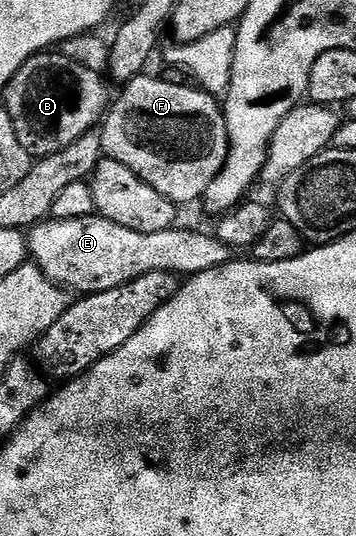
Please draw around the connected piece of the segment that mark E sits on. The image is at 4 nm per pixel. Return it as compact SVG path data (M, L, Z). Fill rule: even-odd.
M97 214L90 217L79 217L78 220L45 219L39 225L31 227L27 239L29 255L42 273L56 285L70 292L74 290L76 292L73 293L82 296L129 285L134 279L152 271L166 271L177 276L191 276L201 274L202 271L208 271L210 268L223 266L228 262L235 261L236 258L233 248L222 244L211 233L204 234L196 230L186 230L182 226L175 226L162 232L140 233L106 220Z

